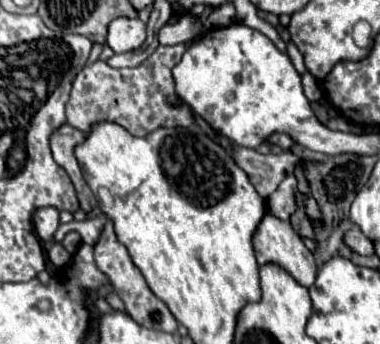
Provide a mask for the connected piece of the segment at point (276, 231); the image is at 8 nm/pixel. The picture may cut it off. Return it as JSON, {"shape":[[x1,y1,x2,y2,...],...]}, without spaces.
{"shape":[[265,214,263,222,259,224,259,228,257,228,257,232,255,232,253,244,255,244,255,256,257,256,259,266,277,264,277,266,283,268,285,272,289,272,301,286,311,288,311,286,315,284,315,278,317,278,315,258,313,258,313,254,307,250,307,246,303,244,303,240,293,232,293,228,291,228,289,222,283,222,283,220,279,220,279,218,271,216,271,214]]}

